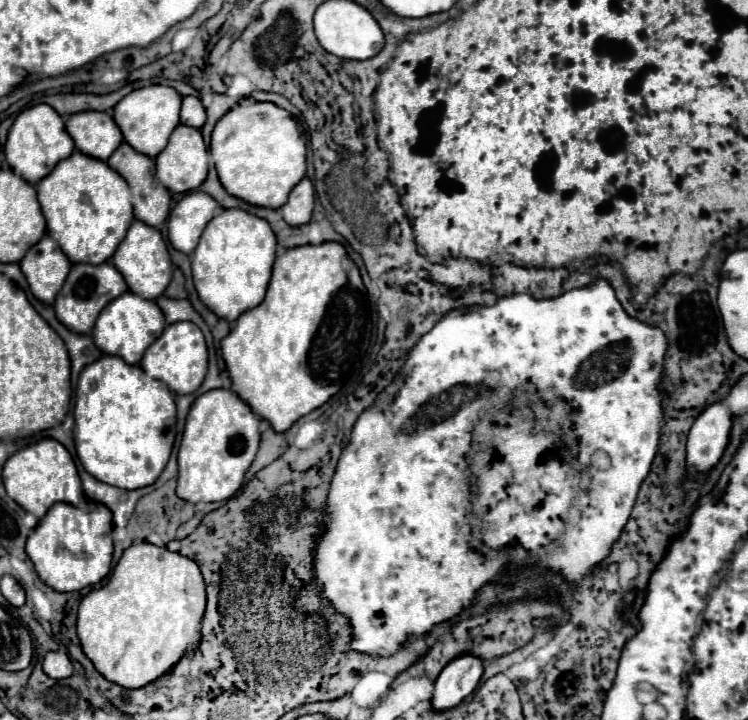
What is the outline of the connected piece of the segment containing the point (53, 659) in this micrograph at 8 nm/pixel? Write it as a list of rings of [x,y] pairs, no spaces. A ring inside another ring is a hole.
[[[50,651],[44,657],[44,671],[52,679],[66,679],[66,677],[72,675],[74,667],[72,667],[72,661],[70,661],[70,657],[66,653],[62,653],[62,651]]]

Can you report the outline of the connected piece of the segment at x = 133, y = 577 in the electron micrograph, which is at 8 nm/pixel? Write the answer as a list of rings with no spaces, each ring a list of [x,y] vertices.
[[[146,541],[134,543],[116,563],[108,583],[82,597],[78,609],[80,645],[86,657],[106,679],[126,689],[140,689],[140,685],[144,687],[172,669],[196,645],[196,627],[204,615],[204,607],[204,581],[198,565],[192,559]]]

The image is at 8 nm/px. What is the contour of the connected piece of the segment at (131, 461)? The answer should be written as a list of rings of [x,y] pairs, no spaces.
[[[102,355],[94,363],[86,365],[78,377],[74,419],[74,441],[78,459],[84,469],[90,471],[90,475],[94,475],[96,479],[102,479],[104,483],[116,487],[138,489],[154,483],[166,467],[176,437],[174,393],[162,381],[146,375],[140,365],[128,365],[118,355]]]

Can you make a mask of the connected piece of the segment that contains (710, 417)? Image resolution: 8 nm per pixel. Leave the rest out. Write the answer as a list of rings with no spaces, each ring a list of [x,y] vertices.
[[[722,403],[710,405],[692,425],[688,433],[688,477],[708,473],[728,443],[732,421],[730,411]]]

